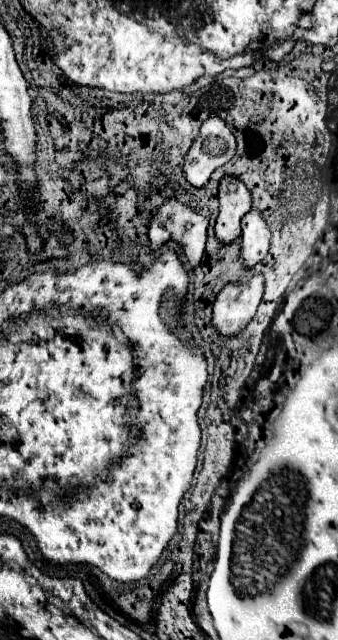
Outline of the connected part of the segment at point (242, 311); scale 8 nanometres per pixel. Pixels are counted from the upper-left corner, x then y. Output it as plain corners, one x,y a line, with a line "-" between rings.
253,275
249,281
239,285
225,285
213,305
211,325
223,337
239,335
247,323
255,317
263,297
263,279

